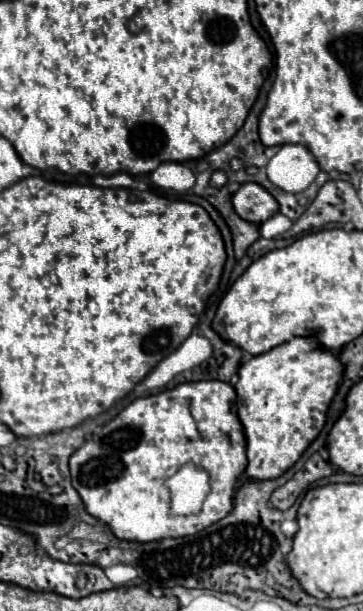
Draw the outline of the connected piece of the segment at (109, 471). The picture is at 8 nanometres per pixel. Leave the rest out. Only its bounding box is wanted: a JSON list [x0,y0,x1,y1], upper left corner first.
[69,380,245,542]

